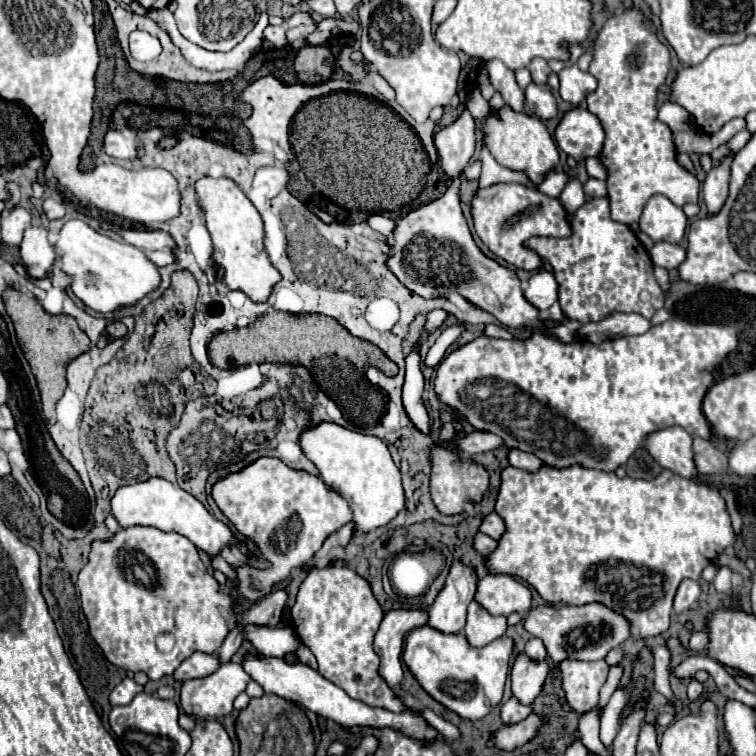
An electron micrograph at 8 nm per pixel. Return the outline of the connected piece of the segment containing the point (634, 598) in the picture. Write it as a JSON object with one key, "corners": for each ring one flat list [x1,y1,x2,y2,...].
{"corners":[[578,464,564,470,542,466,534,474,510,466,502,472,496,512,506,522,506,534,500,538,498,550,488,556,492,572,526,580,552,604,602,602,624,614,640,638,664,632,670,624,678,584,684,578,698,580,702,570,712,564,722,550,734,544,734,530,720,492,670,470,664,470,654,480,632,480,628,476,618,478,614,472,588,470]]}

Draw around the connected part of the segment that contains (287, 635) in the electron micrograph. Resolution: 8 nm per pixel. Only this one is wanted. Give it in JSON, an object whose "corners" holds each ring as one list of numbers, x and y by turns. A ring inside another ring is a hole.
{"corners":[[246,624,242,634,264,656,284,658,286,654,294,654,300,646,300,640,292,628]]}

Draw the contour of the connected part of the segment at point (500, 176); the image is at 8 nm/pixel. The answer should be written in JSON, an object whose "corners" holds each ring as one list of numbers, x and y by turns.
{"corners":[[482,144,480,146,480,162,482,162,482,174,480,174,480,188,488,188,492,184,500,184,500,182,514,182,518,180,524,186,532,186,528,182,528,178,522,172,514,172,508,170,504,166,500,166,488,152,488,148]]}

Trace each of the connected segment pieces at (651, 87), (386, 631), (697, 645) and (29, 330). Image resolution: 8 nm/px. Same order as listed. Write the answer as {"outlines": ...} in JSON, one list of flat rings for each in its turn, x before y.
{"outlines":[[[634,8,606,20,594,42,594,58,590,62,590,74,598,80,598,88,586,102,606,132,600,160,608,170,606,184,612,220,626,226,640,220,644,204,654,194,664,194,676,206,698,202,700,182,678,164,672,130,658,120,656,96,668,72,670,52,658,40,650,20]],[[390,610,374,638,374,652,380,656,378,674,382,680,394,688,402,680,402,644,404,634,412,628,426,624,428,616,422,610]],[[702,628,700,632,694,632,692,634,692,638,690,638,690,650,694,650,694,652,698,652,698,650,704,650,706,646,708,646,708,628]],[[10,288,4,292,4,304,6,312,14,322,18,342,24,350,26,360,30,362,32,374,36,376,38,390,42,396,42,408,44,416,50,424,56,422,56,402,62,398,66,390,66,364,74,360,74,356,80,356,90,348,90,338,78,328,76,320,72,316,50,316,36,298,26,296,24,292]]]}

